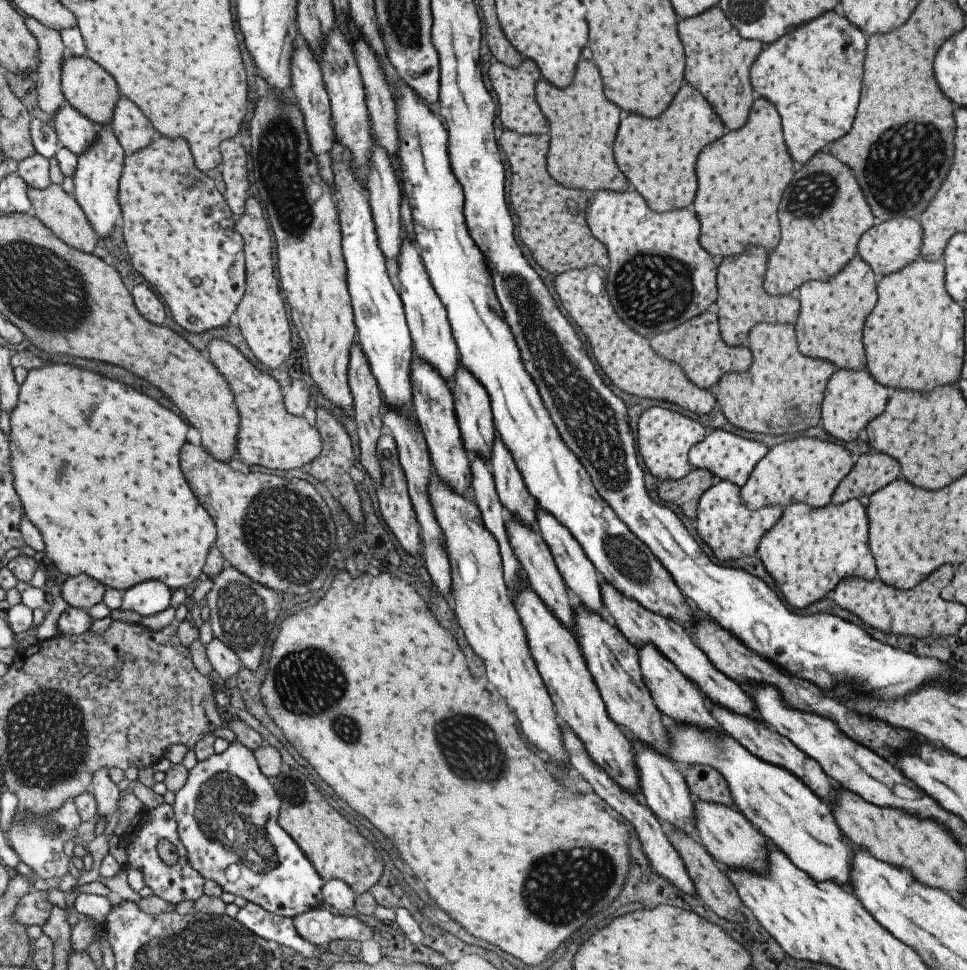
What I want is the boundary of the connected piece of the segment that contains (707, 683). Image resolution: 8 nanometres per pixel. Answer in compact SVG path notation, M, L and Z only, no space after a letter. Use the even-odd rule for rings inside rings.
M599 579L600 597L605 608L605 616L617 627L617 630L632 644L636 650L646 644L652 644L657 652L660 652L677 670L688 678L709 704L717 705L736 715L746 716L754 720L759 720L755 703L746 693L746 690L739 686L734 680L719 672L705 656L705 653L695 644L688 632L674 620L663 618L658 614L644 609L638 602L627 598L616 588L607 584L603 579Z

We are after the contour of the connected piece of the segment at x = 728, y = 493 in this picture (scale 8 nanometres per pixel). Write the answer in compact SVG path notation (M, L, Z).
M716 480L703 492L696 504L695 530L719 562L753 555L759 539L782 515L782 508L775 505L751 511L741 504L739 494L740 488L733 483Z

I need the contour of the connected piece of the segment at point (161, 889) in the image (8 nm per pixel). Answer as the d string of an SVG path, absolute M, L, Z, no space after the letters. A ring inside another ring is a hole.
M163 802L157 806L157 808L144 811L140 819L143 820L143 823L129 827L121 837L121 844L123 844L123 847L126 849L127 855L127 862L124 868L129 866L135 868L135 870L139 870L142 874L144 885L148 886L154 895L166 900L173 906L181 902L181 900L195 902L202 895L201 887L203 886L204 878L187 860L186 850L176 833L176 822L172 806Z

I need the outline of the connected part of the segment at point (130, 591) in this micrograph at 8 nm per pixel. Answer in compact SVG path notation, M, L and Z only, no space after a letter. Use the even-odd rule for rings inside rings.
M149 579L124 590L119 610L131 610L142 617L154 615L169 606L171 590L160 580Z

